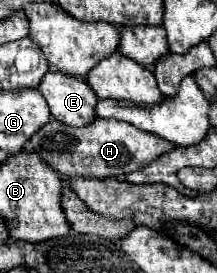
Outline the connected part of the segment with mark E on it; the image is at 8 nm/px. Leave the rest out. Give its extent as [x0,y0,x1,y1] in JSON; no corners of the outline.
[39,71,97,127]

